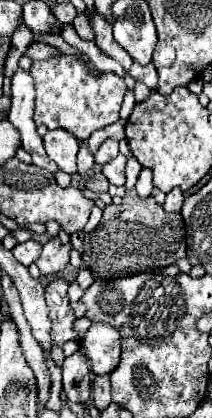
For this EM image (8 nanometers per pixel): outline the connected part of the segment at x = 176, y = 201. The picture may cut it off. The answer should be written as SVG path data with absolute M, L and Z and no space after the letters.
M174 188L166 194L166 200L164 200L164 210L166 212L180 212L182 208L182 200L184 200L184 192L180 188Z

